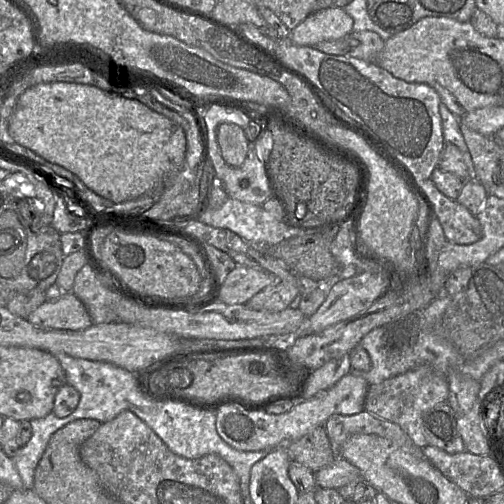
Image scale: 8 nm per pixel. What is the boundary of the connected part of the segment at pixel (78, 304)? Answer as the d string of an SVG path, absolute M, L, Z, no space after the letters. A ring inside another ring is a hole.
M72 292L46 300L27 320L34 326L56 330L79 331L93 325L85 305Z

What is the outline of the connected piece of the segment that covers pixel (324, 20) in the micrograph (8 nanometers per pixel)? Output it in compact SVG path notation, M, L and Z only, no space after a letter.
M324 8L311 13L291 30L290 39L298 46L314 47L323 41L339 40L353 31L353 20L344 8Z

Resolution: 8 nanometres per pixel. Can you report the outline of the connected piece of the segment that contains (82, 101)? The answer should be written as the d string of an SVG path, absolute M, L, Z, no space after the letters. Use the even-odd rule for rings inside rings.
M51 82L27 89L16 100L8 132L16 143L72 172L114 204L142 195L161 195L180 172L186 156L186 136L177 123L141 102L78 83Z

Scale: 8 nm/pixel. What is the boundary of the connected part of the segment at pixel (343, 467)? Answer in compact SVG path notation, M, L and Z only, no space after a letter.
M336 457L328 466L314 473L317 487L339 490L364 480L360 470L342 457Z

